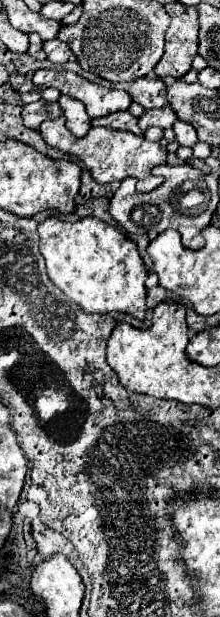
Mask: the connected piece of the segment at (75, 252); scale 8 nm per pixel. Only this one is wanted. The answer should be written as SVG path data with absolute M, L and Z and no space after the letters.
M50 217L38 227L38 233L40 233L40 253L46 259L48 277L62 293L66 293L66 297L78 303L82 311L86 313L120 311L120 313L128 313L144 321L144 313L146 313L146 285L144 283L148 277L148 271L144 267L144 261L138 255L134 241L126 239L118 229L106 225L104 221L96 217L84 217L76 223Z

